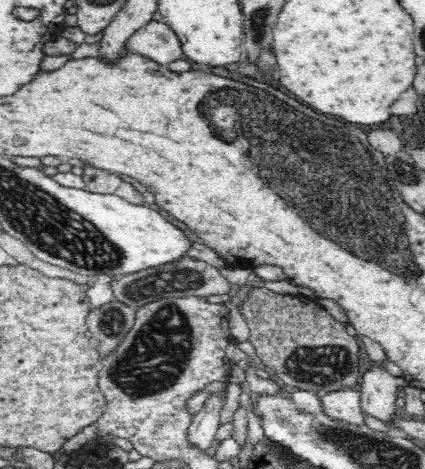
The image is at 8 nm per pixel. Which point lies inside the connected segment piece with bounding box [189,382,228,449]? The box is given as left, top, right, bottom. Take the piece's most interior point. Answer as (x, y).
(206, 421)

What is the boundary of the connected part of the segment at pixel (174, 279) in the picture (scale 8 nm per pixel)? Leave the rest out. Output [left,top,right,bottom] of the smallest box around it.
[113,256,230,308]

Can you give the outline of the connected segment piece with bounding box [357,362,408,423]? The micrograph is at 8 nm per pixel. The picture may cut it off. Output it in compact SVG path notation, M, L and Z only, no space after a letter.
M378 362L370 366L359 378L358 388L361 390L361 407L366 413L379 418L384 423L396 409L396 398L403 387L408 385L404 377L390 374Z

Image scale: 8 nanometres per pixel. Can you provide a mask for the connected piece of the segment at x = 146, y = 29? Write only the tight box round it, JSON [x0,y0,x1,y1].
[122,20,184,65]

